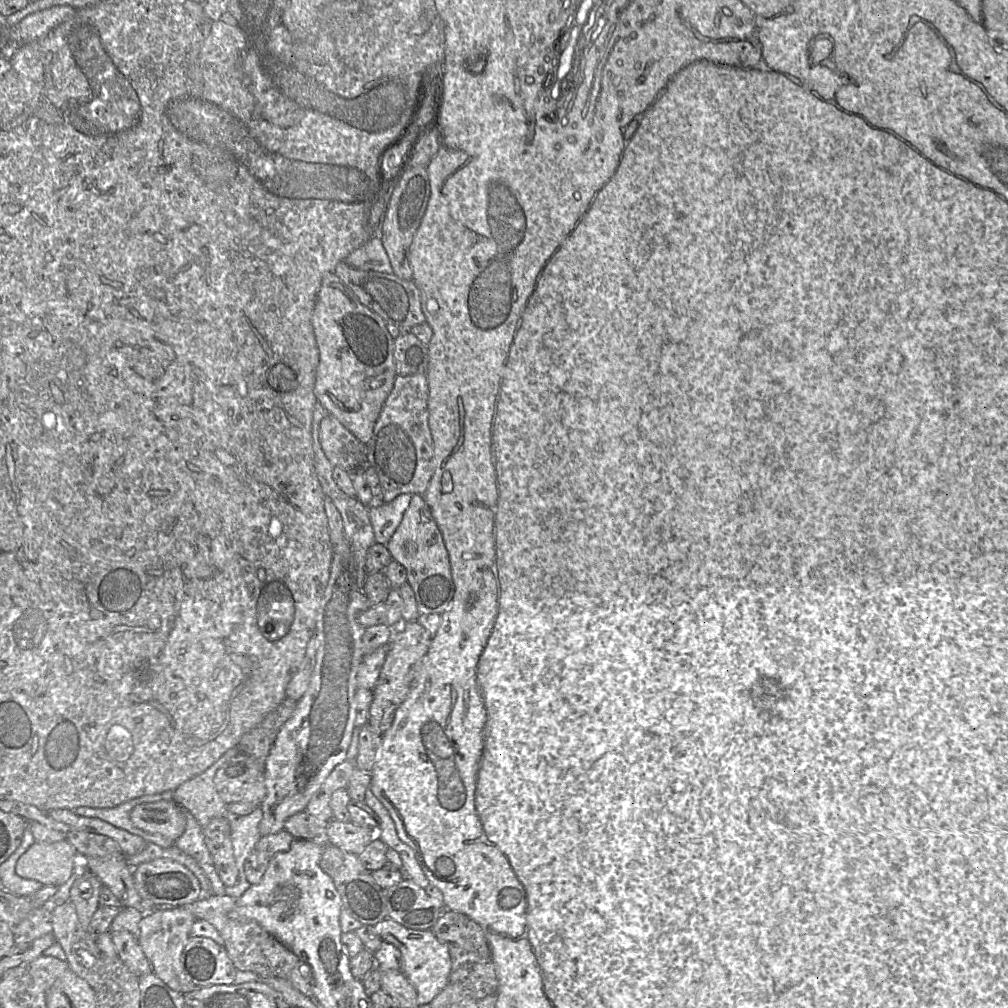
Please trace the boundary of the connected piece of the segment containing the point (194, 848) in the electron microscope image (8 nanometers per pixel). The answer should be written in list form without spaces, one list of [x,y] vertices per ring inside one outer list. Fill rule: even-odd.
[[[185,811],[185,817],[185,830],[174,842],[174,845],[195,859],[201,867],[210,882],[210,894],[223,896],[226,886],[221,882],[215,870],[213,860],[204,841],[202,827],[188,811]]]

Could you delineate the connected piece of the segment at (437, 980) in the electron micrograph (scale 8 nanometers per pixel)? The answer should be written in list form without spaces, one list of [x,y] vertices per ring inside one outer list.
[[[390,918],[378,922],[373,929],[384,942],[391,943],[400,950],[402,973],[415,987],[418,1005],[430,1004],[449,983],[451,960],[448,946],[439,941],[430,929],[409,929]]]

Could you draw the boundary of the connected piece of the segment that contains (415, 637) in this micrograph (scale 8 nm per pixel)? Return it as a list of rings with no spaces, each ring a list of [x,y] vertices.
[[[417,620],[402,622],[395,628],[378,681],[373,688],[373,700],[369,708],[368,724],[377,731],[385,732],[391,726],[397,708],[410,692],[420,663],[429,650],[431,640],[429,632]]]

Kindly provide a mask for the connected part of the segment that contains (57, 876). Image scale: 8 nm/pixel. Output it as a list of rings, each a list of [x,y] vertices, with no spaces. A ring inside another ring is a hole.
[[[66,839],[55,843],[34,843],[21,855],[16,873],[43,886],[60,887],[80,865],[80,856]]]

